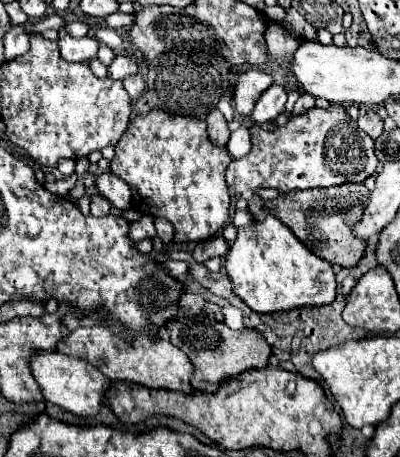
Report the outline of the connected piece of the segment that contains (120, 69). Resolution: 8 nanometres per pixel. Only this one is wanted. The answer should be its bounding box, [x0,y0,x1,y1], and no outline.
[107,56,137,80]

